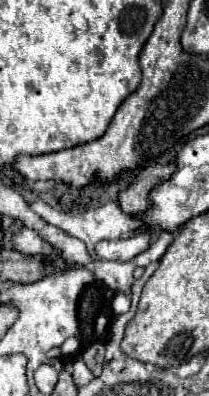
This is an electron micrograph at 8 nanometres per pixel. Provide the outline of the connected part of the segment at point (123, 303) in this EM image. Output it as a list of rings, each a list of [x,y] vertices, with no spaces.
[[[115,292],[111,308],[115,314],[123,314],[125,310],[129,310],[129,296],[125,292]]]

